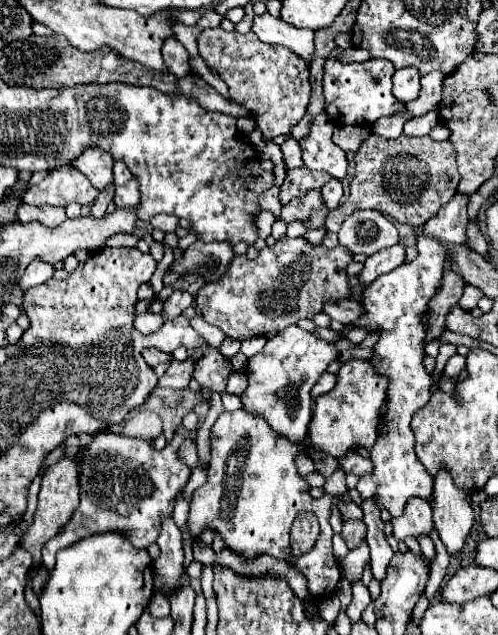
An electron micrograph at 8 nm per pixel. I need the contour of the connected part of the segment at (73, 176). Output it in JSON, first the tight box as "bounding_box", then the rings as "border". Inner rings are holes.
{"bounding_box":[24,166,98,206],"border":[[[74,166],[56,168],[50,172],[46,180],[28,188],[24,194],[24,202],[30,206],[66,206],[70,202],[78,202],[82,206],[92,206],[98,196],[98,190],[92,188],[90,180],[82,176]]]}

